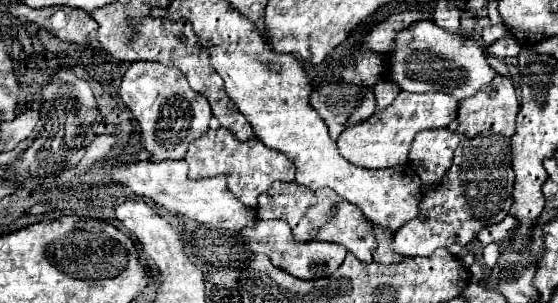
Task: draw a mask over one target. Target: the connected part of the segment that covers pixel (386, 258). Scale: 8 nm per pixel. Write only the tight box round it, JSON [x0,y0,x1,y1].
[374,228,402,264]

